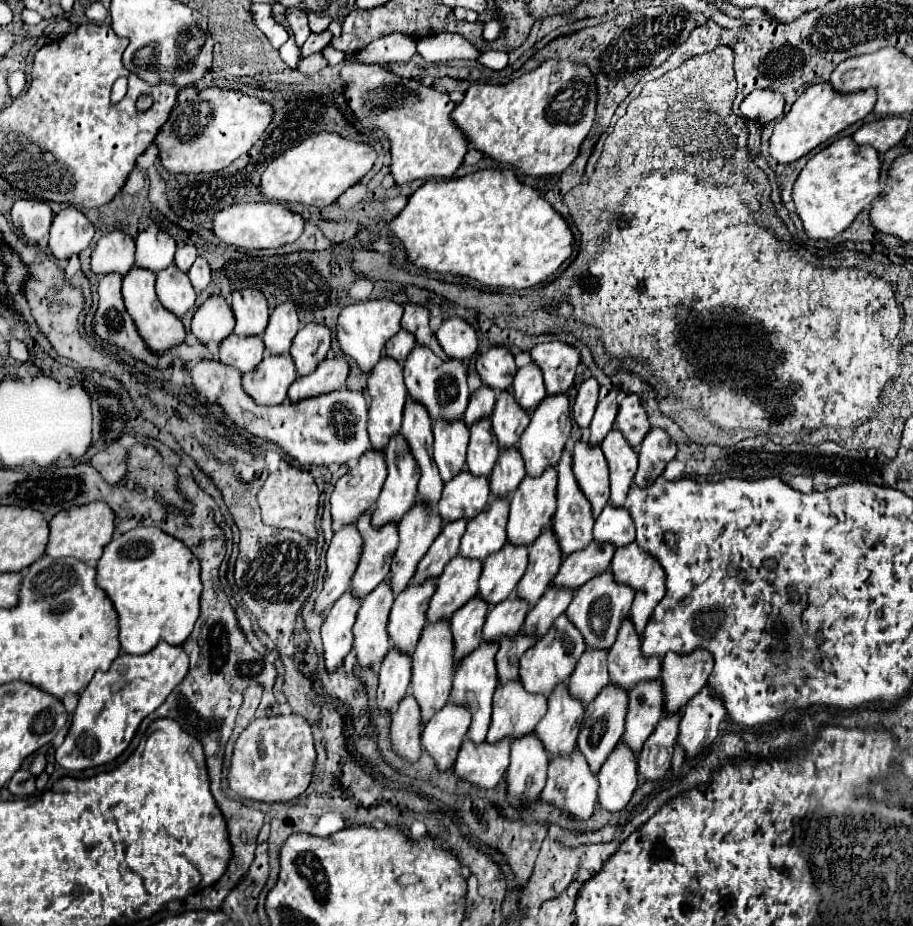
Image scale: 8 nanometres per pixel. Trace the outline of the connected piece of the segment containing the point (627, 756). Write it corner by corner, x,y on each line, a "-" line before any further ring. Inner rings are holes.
622,742
618,744
620,746
610,752
600,772
596,774
600,782
598,802
608,812
622,810
638,786
638,756
630,754

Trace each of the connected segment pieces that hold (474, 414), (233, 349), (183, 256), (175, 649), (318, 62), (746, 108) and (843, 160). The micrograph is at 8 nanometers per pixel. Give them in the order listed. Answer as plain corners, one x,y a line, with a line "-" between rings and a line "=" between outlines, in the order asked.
480,386
476,392
470,394
470,402
464,412
464,422
472,426
474,422
482,420
492,412
494,402
496,402
496,392
490,390
490,386
=
230,334
220,344
220,362
236,366
240,372
250,372
266,354
266,346
262,346
262,336
258,338
238,338
=
184,244
184,246
180,246
178,250
176,250
176,266
180,268
180,270
188,270
192,264
194,264
194,260
196,260
196,256
198,256
198,250
196,250
196,246
194,244
=
164,640
142,656
120,654
110,670
94,674
92,682
80,694
68,736
56,750
56,762
66,770
86,770
108,764
120,756
132,742
140,722
154,712
188,674
188,662
182,646
170,646
=
321,52
312,54
308,57
303,57
301,55
298,63
298,71
303,74
310,75
324,69
327,65
328,62
=
754,90
744,98
740,104
742,116
746,120
752,120
756,124
768,124
772,120
778,120
784,112
784,98
782,94
774,90
=
850,136
838,138
814,154
802,168
792,192
798,216
802,218
808,236
834,238
844,232
862,210
870,208
872,200
884,190
880,168
878,152
872,146
858,146

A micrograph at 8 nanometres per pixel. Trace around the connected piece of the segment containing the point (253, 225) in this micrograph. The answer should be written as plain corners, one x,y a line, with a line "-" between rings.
248,202
248,204
234,204
220,210
214,216
212,232
224,244
232,244
238,248
278,248
288,242
296,242
304,232
304,226
306,220
302,218
302,214
292,212
280,202

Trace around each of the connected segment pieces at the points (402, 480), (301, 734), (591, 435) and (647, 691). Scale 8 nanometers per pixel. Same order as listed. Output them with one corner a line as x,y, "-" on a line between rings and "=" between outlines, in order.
394,434
394,438
390,438
384,454
388,464
388,478
372,512
374,526
400,522
418,494
418,464
414,458
410,458
410,446
406,446
402,434
=
300,714
256,718
236,740
230,766
230,788
260,802
290,802
308,788
314,762
314,738
306,718
=
614,386
600,402
596,408
596,414
592,418
590,430
588,430
588,442
590,444
600,444
604,440
604,436
612,430
614,426
614,418
618,414
618,398
620,394
620,386
=
642,682
630,690
630,708
626,716
626,730
622,742
626,742
634,752
640,752
646,738
656,728
662,718
662,682

